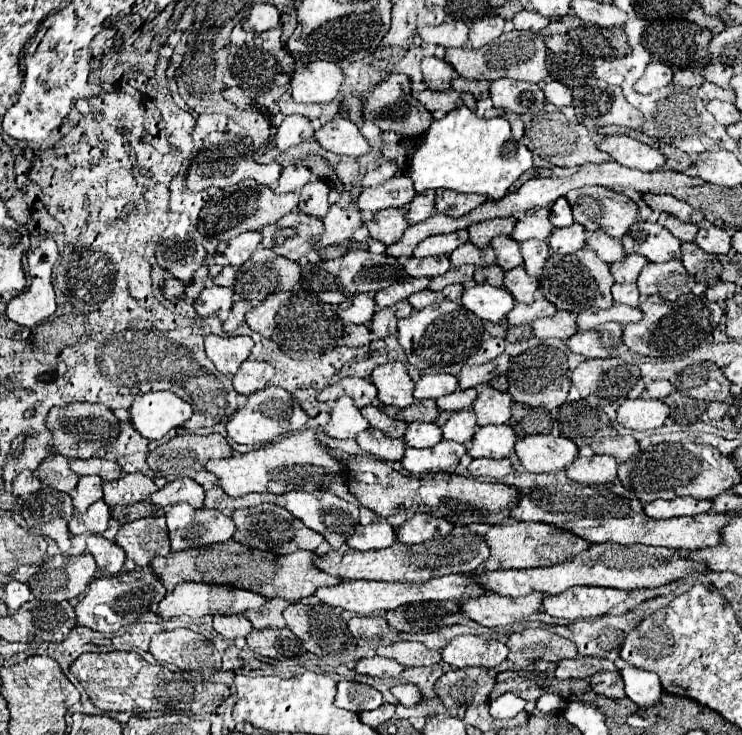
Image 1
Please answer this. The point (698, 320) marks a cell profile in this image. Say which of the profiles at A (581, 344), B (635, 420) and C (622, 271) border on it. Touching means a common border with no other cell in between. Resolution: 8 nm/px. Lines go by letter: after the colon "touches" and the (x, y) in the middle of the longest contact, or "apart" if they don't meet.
A: touches (621, 335)
B: apart
C: apart

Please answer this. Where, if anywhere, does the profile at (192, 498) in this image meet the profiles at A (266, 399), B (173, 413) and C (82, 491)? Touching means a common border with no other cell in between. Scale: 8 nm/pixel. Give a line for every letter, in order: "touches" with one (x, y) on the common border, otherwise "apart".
A: apart
B: apart
C: apart

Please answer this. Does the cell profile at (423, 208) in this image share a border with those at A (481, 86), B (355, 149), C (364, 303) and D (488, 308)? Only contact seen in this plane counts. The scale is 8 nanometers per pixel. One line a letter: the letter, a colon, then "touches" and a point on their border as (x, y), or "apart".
A: apart
B: apart
C: apart
D: apart

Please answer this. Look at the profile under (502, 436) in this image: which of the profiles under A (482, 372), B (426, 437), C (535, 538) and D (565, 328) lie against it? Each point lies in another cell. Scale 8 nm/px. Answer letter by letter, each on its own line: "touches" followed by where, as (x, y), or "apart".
A: apart
B: apart
C: apart
D: apart

